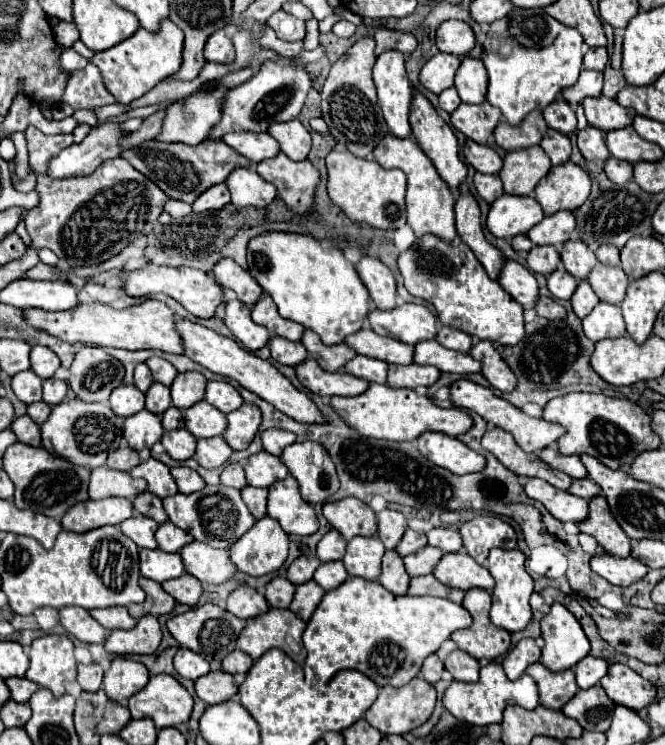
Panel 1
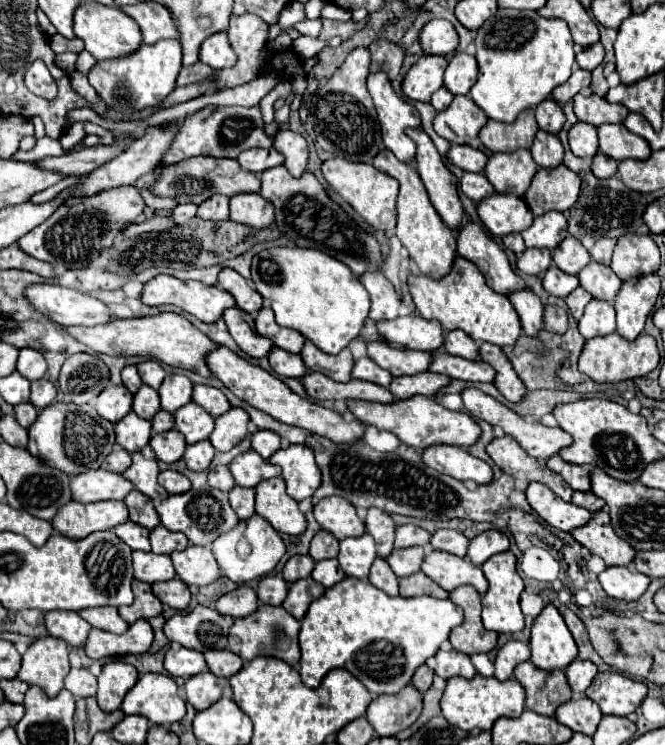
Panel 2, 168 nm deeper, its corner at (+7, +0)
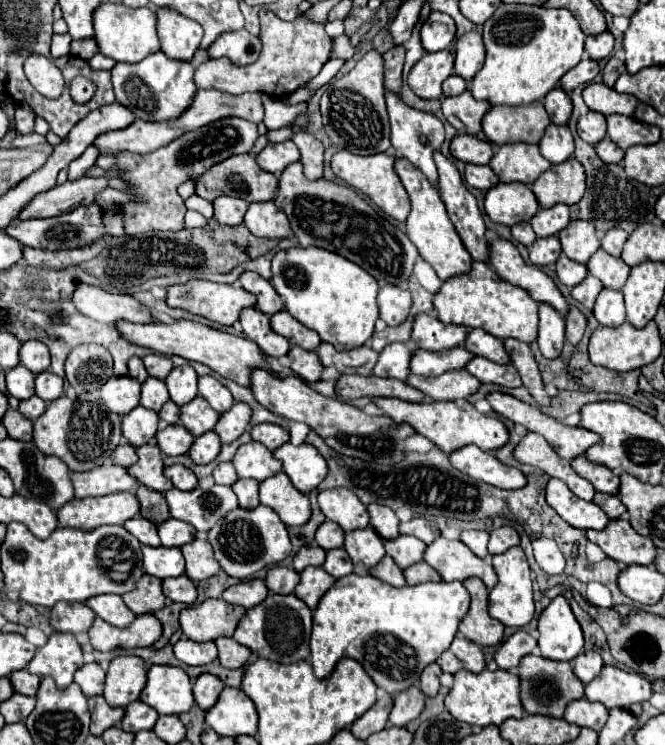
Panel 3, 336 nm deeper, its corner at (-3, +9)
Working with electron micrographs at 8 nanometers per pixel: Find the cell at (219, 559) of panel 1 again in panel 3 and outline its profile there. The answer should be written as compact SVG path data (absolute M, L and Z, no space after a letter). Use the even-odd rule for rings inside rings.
M197 538L197 540L181 546L181 552L183 552L185 562L187 562L187 576L193 582L207 580L207 578L215 576L221 570L219 562L215 560L215 556L211 552L209 540Z

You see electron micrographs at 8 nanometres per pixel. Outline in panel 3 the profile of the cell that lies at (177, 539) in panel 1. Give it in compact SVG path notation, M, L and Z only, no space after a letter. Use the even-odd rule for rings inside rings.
M169 518L163 524L159 524L159 538L161 538L163 546L169 546L169 548L177 546L179 548L179 546L195 540L197 530L187 522L179 522L175 518Z

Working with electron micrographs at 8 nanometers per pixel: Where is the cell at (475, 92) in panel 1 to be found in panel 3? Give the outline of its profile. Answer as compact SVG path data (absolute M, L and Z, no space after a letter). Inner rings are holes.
M469 32L461 36L455 44L455 74L471 84L485 60L485 46L479 32Z

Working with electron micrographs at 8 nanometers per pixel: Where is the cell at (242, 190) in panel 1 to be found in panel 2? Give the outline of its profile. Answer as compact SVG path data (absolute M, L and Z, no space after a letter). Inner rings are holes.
M243 193L241 197L231 197L231 219L253 229L267 229L275 221L273 205L257 193Z

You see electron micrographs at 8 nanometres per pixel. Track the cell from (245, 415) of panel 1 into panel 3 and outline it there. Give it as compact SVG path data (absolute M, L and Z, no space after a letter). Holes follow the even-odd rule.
M237 402L233 404L231 410L219 416L219 422L215 424L215 432L219 434L223 444L229 444L249 428L249 422L251 422L251 406L245 402Z

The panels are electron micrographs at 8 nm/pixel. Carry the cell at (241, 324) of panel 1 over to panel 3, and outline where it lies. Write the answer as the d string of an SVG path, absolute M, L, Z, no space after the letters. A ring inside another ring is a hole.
M245 308L239 316L239 322L243 326L243 332L249 340L253 340L267 356L285 356L289 350L289 342L275 334L269 324L269 316L259 312L257 308Z

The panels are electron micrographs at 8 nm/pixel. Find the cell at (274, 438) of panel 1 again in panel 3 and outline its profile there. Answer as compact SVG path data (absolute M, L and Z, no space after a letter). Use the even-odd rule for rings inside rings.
M257 424L251 428L251 436L269 450L277 450L281 444L289 442L289 432L279 424Z

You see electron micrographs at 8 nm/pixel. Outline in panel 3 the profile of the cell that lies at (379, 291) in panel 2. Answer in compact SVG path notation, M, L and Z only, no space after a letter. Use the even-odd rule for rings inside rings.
M387 284L387 286L379 288L377 306L379 306L379 316L389 326L397 326L409 314L409 308L411 308L411 292L405 290L405 288Z

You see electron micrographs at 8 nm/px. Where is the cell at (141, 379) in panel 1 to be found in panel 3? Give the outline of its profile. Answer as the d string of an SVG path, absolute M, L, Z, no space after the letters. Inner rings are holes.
M133 356L133 358L129 360L129 376L135 378L135 380L139 380L141 384L147 380L149 374L147 374L147 370L145 370L141 358L135 358L135 356Z

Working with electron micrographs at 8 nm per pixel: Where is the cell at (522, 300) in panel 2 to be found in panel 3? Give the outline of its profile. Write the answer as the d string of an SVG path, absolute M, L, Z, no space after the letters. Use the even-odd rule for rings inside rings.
M539 304L539 336L537 344L545 358L557 358L565 342L565 322L549 304Z

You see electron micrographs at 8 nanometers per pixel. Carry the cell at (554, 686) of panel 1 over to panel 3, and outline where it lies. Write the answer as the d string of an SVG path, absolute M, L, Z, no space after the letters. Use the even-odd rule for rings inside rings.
M529 654L519 664L519 678L521 678L521 702L529 714L545 714L561 718L569 702L583 698L583 684L573 674L569 662L555 662L543 656Z

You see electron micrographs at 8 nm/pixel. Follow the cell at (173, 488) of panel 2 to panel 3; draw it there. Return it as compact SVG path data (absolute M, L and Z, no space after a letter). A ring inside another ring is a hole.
M173 464L165 468L165 476L173 482L175 488L179 490L193 490L197 486L197 476L193 474L193 470L185 468L183 464Z

